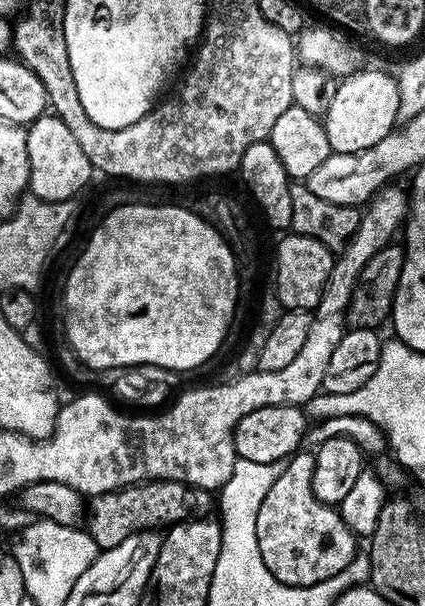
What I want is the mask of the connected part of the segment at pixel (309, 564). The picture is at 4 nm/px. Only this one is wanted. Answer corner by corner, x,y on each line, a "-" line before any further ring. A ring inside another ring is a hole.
297,451
287,458
282,475
278,475
266,499
255,506
254,516
256,518
256,538
258,539
258,551
262,555
262,563
278,579
287,585
294,587
306,587
314,583
322,583
322,579
330,579
338,575
338,571
346,568
358,552
358,538
356,534
342,523
339,508
327,505
318,500
314,495
312,480
314,479
314,463
316,462
315,452

